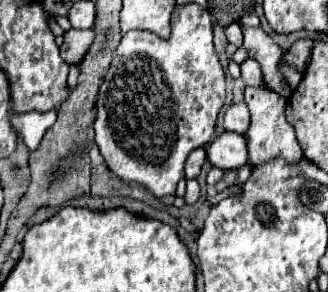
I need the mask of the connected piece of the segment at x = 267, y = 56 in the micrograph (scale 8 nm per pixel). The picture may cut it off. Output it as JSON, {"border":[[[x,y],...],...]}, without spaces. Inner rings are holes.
{"border":[[[244,27],[242,31],[244,49],[248,51],[248,57],[260,63],[267,85],[285,99],[289,99],[293,90],[286,77],[278,71],[278,59],[282,57],[282,49],[260,27]]]}

